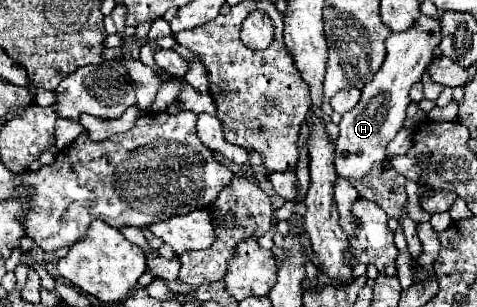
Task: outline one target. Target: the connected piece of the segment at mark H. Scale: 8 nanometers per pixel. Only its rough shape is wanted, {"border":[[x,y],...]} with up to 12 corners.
{"border":[[440,20],[386,38],[386,60],[344,112],[336,174],[364,178],[404,126]]}

